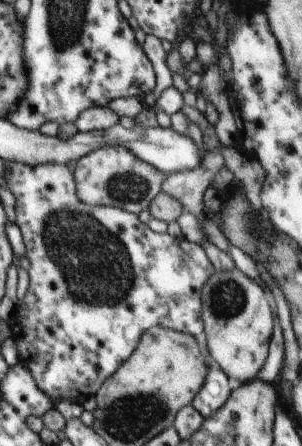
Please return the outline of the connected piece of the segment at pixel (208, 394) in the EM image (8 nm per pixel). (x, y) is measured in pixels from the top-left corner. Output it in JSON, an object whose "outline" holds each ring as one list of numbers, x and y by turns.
{"outline":[[208,365,208,374,204,378,204,384,194,396,191,405,204,418,210,418,212,412,220,410,226,404,231,392,226,373,222,369,218,370,218,368]]}

